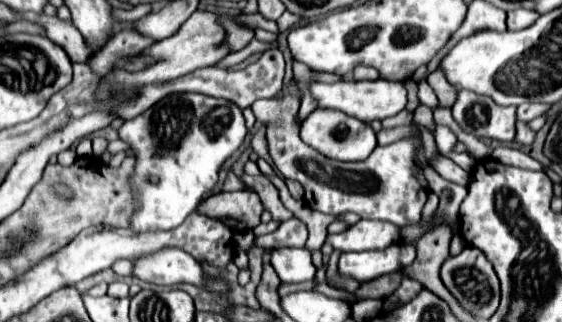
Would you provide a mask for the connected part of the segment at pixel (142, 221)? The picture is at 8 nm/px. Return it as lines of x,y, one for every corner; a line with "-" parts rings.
171,94
145,110
141,116
123,122
123,126
119,128
119,136
131,144
137,156
135,176
131,178
131,186
137,194
137,210
131,218
131,230
147,232
171,230
179,226
199,206
205,194
209,194
211,188
217,184
221,164
241,146
245,134
245,118
239,106
229,100
203,94

